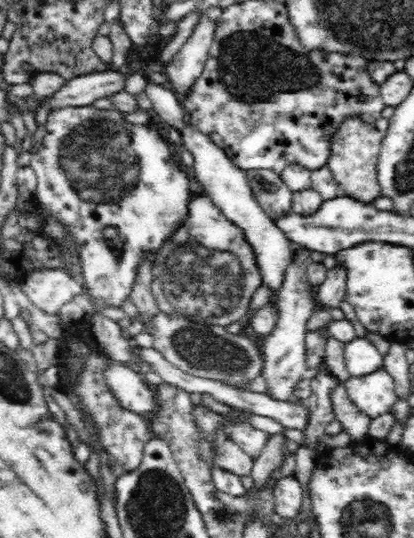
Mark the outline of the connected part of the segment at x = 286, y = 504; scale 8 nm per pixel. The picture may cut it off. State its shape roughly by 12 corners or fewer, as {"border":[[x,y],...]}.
{"border":[[275,474],[274,504],[280,517],[294,522],[303,491],[296,477]]}

